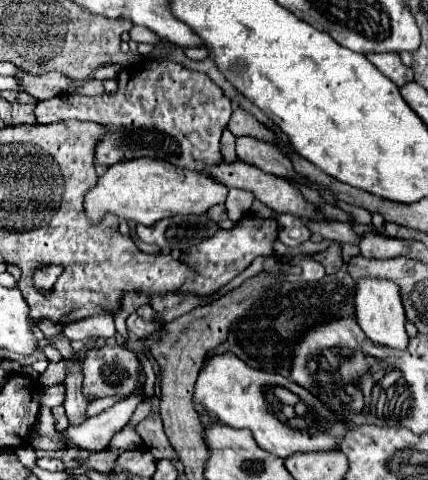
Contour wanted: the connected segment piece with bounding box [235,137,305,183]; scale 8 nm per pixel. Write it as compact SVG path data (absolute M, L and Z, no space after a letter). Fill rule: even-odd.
M237 137L235 149L237 149L237 157L241 161L247 161L249 165L255 165L257 169L261 169L265 173L271 173L277 177L289 175L289 177L305 183L301 177L295 175L293 167L289 169L289 159L271 143L257 141L253 137Z

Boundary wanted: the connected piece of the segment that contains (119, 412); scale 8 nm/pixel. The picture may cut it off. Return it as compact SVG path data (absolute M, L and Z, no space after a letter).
M141 369L139 385L135 387L135 393L131 393L127 399L117 401L113 407L101 411L99 415L89 417L83 425L67 429L71 443L79 449L89 449L89 451L107 449L111 437L131 421L133 411L143 401L143 395L139 393L143 391L143 383L145 383L145 371Z

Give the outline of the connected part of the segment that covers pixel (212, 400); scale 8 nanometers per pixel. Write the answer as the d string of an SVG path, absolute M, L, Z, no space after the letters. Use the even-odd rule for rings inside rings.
M217 353L205 357L205 363L195 383L193 403L203 405L205 411L215 415L223 425L249 429L259 447L281 459L297 451L337 449L337 437L341 437L349 429L343 423L339 423L331 415L331 411L321 405L319 399L315 399L309 391L305 391L291 379L285 379L279 373L275 375L275 373L263 373L261 369L251 369L243 359L235 357L233 353ZM271 385L281 385L287 391L295 393L299 397L299 403L287 413L283 413L283 405L279 411L273 409L267 397Z

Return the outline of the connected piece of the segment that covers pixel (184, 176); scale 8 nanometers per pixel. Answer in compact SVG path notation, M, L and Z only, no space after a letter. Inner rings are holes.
M121 161L111 167L97 179L95 187L87 191L83 199L83 209L91 223L101 223L105 215L115 215L125 219L127 223L153 225L165 217L173 215L189 215L189 213L205 213L209 207L217 203L225 203L227 187L209 179L203 173L195 173L175 165L167 165L167 161Z

